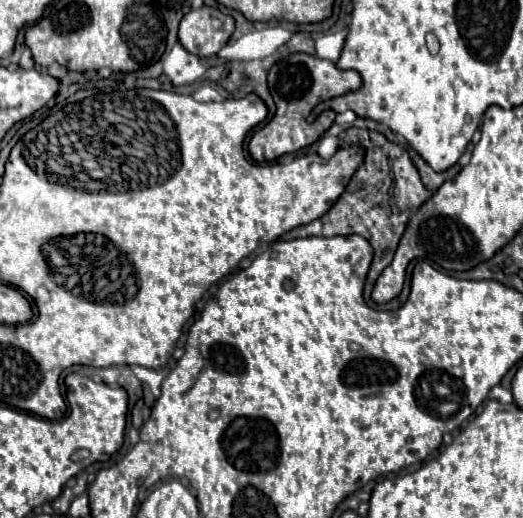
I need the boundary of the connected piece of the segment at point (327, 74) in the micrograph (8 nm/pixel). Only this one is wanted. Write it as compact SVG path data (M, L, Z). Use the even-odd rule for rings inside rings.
M292 54L286 60L276 62L268 74L268 86L270 86L270 94L276 102L276 114L264 128L254 132L254 136L250 138L248 152L250 152L252 160L270 162L284 154L290 154L290 152L296 152L300 148L314 144L328 128L320 128L322 126L320 122L308 124L302 116L308 116L318 102L358 90L360 84L362 84L362 80L360 80L358 72L340 70L334 62L322 60L318 56ZM296 112L300 112L300 114L296 114Z

